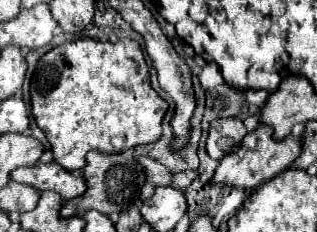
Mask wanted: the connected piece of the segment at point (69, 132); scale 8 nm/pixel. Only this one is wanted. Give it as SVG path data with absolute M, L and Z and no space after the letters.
M83 37L57 45L39 59L35 77L31 81L31 107L37 125L45 131L51 143L55 161L69 171L77 171L85 167L85 157L91 149L103 153L121 153L137 145L155 143L161 137L161 121L169 105L151 87L149 67L137 41L123 39L115 43L103 43Z

